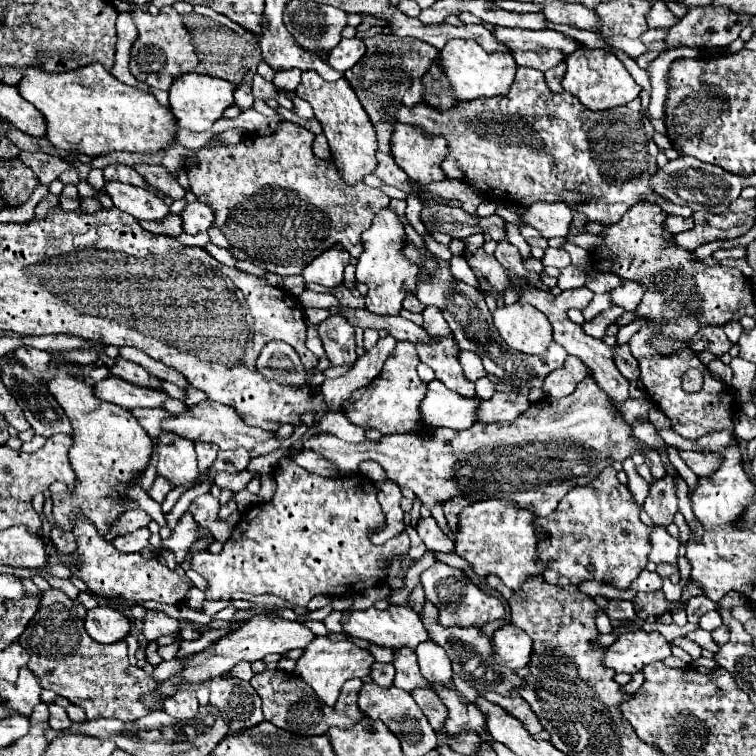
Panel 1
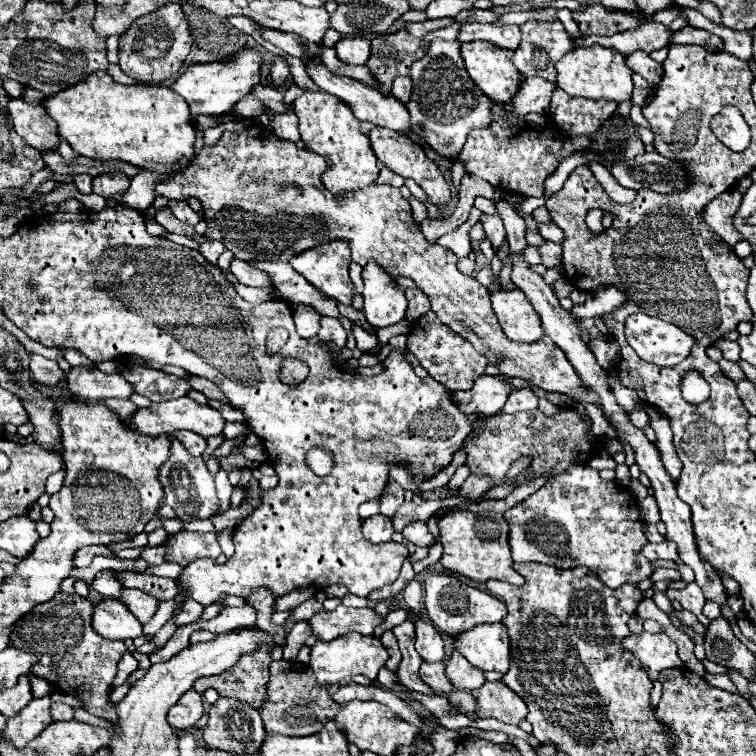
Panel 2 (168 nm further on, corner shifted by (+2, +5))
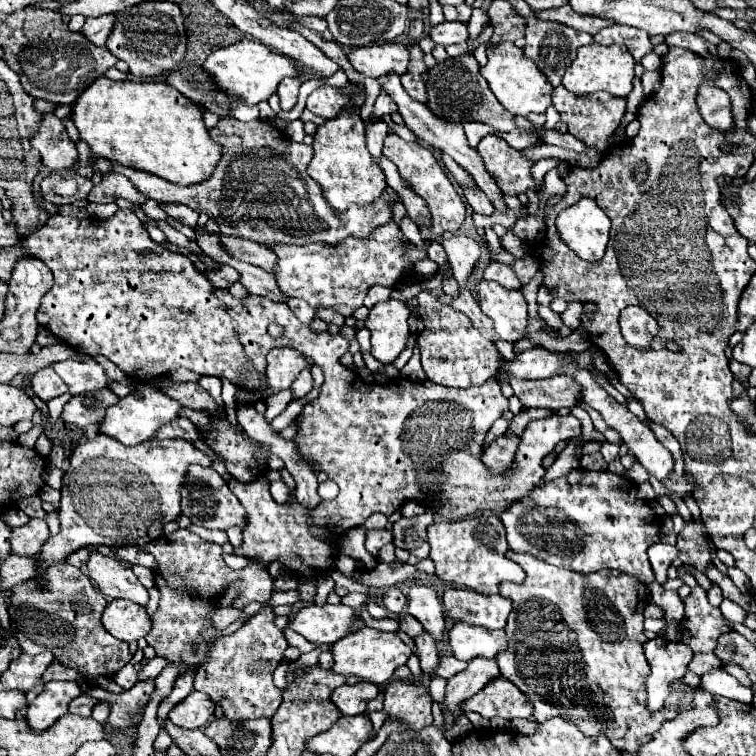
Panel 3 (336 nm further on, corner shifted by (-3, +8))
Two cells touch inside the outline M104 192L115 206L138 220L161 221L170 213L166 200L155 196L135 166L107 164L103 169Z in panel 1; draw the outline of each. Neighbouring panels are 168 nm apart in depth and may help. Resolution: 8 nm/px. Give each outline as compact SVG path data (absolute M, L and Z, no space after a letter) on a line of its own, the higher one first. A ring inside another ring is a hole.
M123 163L107 164L103 172L104 180L118 180L119 182L125 182L125 184L139 186L139 188L150 188L146 178L137 172L135 166Z
M118 180L105 181L104 192L115 206L138 220L161 221L170 213L166 200L155 196L150 188L139 188Z

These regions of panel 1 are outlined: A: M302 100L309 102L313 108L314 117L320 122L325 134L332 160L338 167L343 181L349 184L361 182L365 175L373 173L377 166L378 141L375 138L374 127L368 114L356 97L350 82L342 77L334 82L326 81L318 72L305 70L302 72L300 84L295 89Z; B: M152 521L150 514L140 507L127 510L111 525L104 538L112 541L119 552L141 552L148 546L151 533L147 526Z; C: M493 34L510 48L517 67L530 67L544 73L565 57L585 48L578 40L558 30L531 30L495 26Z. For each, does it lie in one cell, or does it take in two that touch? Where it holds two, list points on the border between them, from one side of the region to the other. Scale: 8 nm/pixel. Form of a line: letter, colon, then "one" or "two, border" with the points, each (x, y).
A: one
B: two, border (146, 527), (143, 526), (122, 535), (118, 534), (111, 540)
C: two, border (511, 52), (516, 49), (554, 48), (565, 56)

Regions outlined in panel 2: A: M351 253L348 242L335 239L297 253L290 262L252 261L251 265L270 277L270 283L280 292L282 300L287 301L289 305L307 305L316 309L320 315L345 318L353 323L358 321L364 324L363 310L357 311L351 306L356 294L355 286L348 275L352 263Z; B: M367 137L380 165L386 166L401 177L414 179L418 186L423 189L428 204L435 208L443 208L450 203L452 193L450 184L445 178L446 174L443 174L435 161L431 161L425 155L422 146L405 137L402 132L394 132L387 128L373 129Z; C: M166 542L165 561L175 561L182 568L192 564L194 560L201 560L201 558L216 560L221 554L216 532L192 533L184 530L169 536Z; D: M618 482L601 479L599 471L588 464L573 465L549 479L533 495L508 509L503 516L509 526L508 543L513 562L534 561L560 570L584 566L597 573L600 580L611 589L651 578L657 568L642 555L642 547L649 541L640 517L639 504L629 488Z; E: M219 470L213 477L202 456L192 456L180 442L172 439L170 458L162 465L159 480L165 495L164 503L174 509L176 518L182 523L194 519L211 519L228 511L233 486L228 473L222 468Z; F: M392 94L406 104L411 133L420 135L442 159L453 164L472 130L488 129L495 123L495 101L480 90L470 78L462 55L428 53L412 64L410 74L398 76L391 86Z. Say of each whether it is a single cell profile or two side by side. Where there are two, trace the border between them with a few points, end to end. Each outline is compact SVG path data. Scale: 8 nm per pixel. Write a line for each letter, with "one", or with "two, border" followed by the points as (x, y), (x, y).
A: two, border (289, 262), (289, 265), (296, 272), (326, 298), (334, 299), (338, 303), (350, 306)
B: one
C: one
D: one
E: two, border (214, 477), (214, 486), (220, 501), (219, 513)
F: two, border (409, 75), (412, 86), (407, 104)

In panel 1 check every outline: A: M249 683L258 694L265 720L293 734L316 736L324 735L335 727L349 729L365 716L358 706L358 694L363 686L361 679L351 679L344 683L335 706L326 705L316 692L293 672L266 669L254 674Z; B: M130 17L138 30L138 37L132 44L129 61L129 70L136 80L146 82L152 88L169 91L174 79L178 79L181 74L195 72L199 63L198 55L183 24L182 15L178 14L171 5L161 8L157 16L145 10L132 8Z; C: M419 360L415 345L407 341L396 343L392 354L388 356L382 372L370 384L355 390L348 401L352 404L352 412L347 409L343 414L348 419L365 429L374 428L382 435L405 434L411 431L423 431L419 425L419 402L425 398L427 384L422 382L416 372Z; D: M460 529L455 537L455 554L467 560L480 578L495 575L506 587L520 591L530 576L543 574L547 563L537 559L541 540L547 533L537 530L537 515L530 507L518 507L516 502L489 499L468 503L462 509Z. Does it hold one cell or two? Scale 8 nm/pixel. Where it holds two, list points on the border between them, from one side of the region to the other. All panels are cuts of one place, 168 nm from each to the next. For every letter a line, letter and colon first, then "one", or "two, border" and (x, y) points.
A: one
B: one
C: one
D: one

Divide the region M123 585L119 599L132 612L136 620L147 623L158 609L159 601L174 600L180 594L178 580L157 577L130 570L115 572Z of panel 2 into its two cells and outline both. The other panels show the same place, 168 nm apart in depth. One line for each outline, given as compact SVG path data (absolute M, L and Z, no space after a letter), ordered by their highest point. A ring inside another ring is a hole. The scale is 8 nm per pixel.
M121 570L115 572L115 578L117 578L123 586L140 589L140 591L144 591L144 593L155 597L158 601L174 600L176 595L180 594L178 580L174 581L167 577L157 577L146 574L145 572Z
M122 587L119 599L124 603L125 608L132 612L136 620L147 623L152 619L154 613L158 609L159 601L155 597L140 591L140 589Z

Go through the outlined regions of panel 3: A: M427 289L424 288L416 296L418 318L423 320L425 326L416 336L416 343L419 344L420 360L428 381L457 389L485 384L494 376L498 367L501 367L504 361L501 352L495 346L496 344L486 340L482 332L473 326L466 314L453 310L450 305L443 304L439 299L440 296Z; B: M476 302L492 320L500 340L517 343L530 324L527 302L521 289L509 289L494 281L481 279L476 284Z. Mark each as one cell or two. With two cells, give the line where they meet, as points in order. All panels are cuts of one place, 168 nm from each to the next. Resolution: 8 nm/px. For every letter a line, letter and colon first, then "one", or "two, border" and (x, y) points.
A: one
B: one

